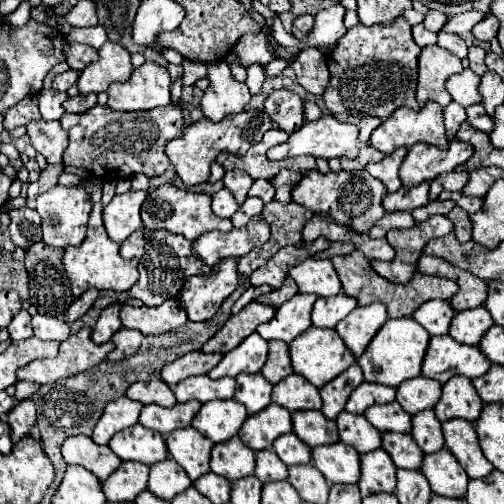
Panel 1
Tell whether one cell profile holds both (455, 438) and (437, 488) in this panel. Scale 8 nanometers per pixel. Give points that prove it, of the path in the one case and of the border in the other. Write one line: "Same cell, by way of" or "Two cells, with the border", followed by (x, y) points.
Two cells, with the border (445, 447), (450, 452), (452, 452), (453, 457), (456, 457), (456, 460), (462, 465), (462, 468), (464, 468), (465, 473), (469, 476), (469, 479)

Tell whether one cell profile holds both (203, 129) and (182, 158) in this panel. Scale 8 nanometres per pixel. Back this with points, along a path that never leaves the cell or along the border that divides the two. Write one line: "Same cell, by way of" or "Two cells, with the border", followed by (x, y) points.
Same cell, by way of (191, 144)

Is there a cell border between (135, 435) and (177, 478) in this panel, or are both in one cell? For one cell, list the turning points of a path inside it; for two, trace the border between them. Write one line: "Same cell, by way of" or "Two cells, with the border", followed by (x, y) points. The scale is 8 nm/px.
Two cells, with the border (149, 467), (152, 466), (152, 464), (156, 464), (156, 462), (167, 460), (167, 457), (169, 457)

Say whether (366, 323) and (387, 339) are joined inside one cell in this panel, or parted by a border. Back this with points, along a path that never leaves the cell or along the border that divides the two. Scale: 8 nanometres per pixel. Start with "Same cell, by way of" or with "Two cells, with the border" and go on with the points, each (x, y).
Two cells, with the border (356, 359), (364, 353), (372, 338), (375, 338), (380, 328), (389, 319)

